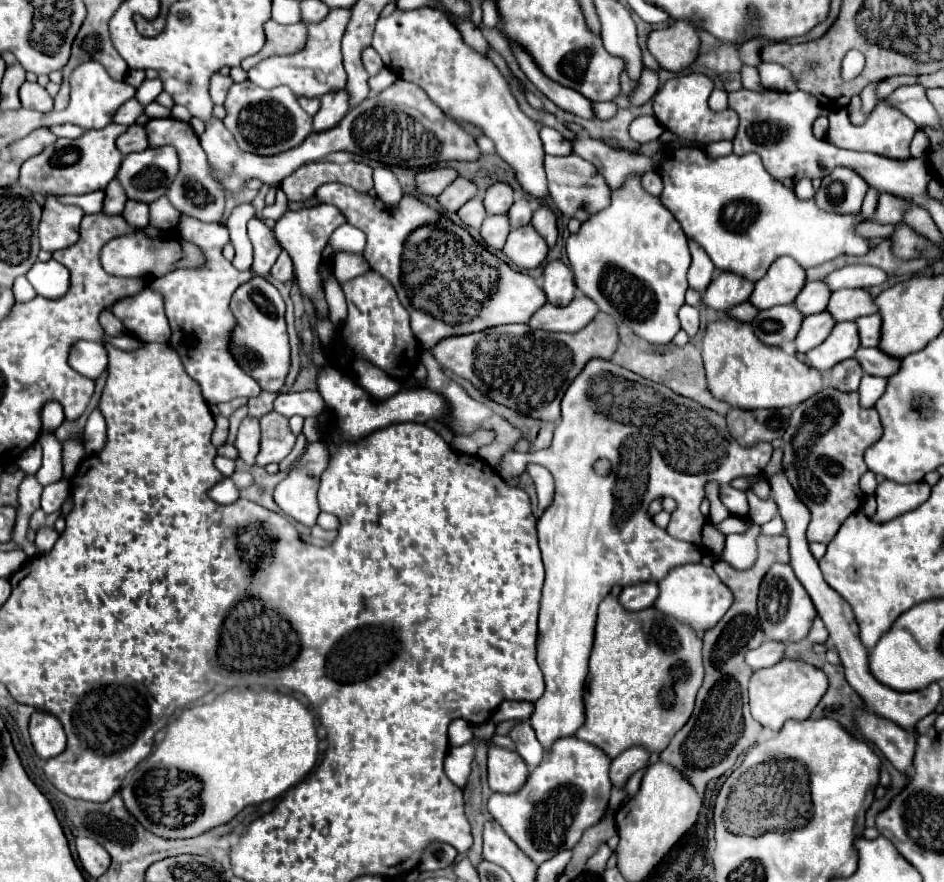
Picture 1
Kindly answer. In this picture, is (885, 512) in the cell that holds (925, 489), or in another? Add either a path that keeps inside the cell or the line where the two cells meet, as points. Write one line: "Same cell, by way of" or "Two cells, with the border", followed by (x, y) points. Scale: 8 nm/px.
Same cell, by way of (908, 498)

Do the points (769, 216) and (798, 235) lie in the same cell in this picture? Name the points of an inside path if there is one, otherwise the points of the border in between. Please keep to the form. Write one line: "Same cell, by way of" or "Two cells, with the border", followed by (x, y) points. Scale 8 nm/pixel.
Same cell, by way of (783, 227)

